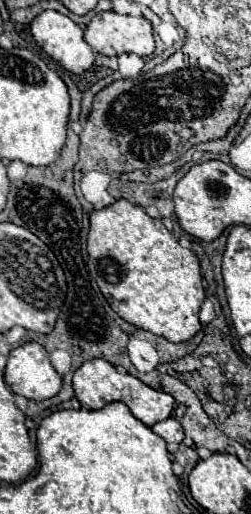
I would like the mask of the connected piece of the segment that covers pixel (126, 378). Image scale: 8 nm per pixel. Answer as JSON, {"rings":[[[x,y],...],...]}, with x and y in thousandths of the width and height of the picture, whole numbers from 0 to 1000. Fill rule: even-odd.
{"rings":[[[410,696],[347,700],[315,720],[299,720],[291,755],[299,755],[299,770],[323,782],[323,790],[347,790],[355,798],[402,798],[418,786],[474,778],[474,782],[506,786],[514,798],[530,802],[530,809],[546,817],[562,817],[570,825],[586,825],[586,829],[610,829],[610,825],[625,825],[641,817],[665,817],[681,809],[681,802],[689,802],[689,790],[697,790],[689,770],[570,747],[554,735],[538,735],[522,728],[466,724],[458,712],[434,708]]]}

